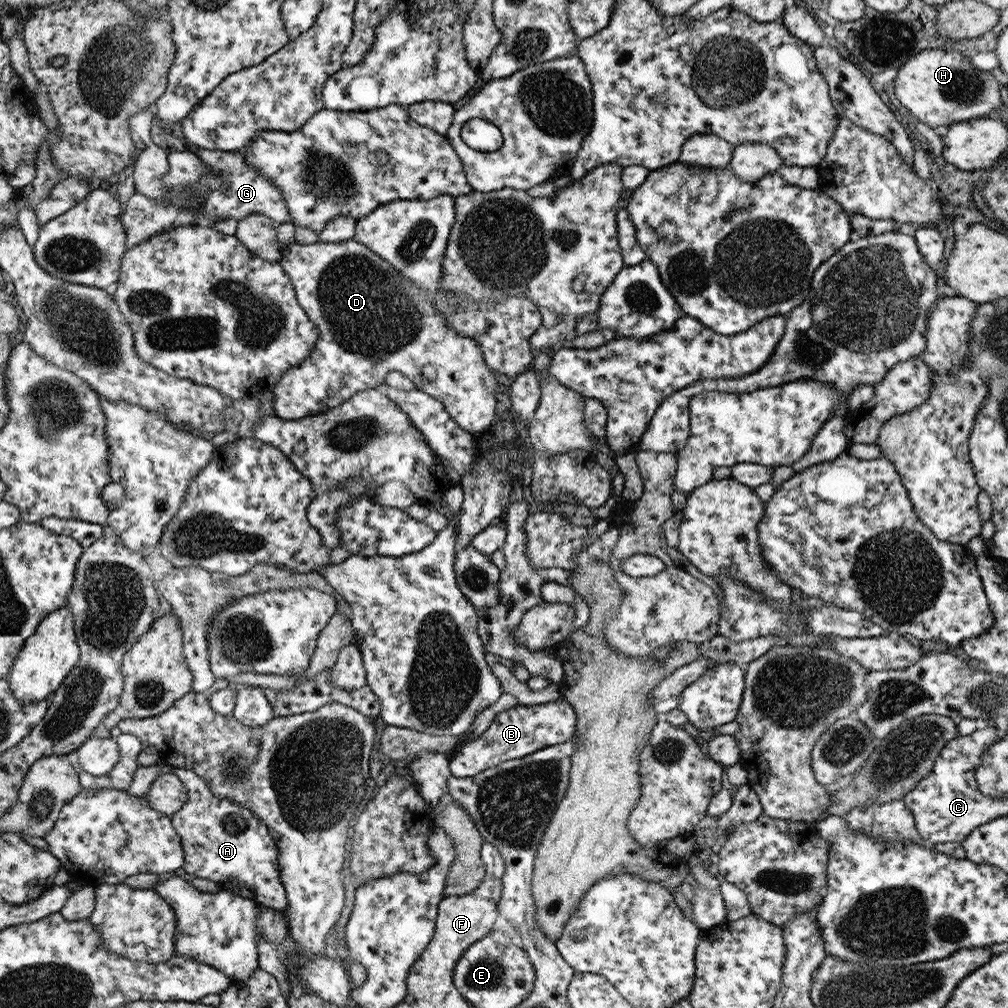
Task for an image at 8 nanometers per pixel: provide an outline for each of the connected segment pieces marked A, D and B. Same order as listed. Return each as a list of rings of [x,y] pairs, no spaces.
[[[175,769],[174,773],[189,790],[187,804],[171,816],[186,852],[184,870],[217,882],[220,890],[250,899],[266,909],[288,910],[287,889],[279,871],[279,847],[272,830],[246,807],[213,795],[208,782],[195,771]]]
[[[348,239],[342,242],[322,242],[319,240],[308,245],[298,244],[297,242],[292,243],[284,251],[280,264],[283,266],[285,273],[292,278],[295,293],[301,306],[307,311],[310,318],[312,318],[317,329],[320,330],[319,340],[317,340],[317,344],[313,348],[313,353],[308,360],[302,362],[300,366],[293,366],[292,369],[284,373],[274,388],[273,406],[275,407],[275,414],[278,414],[280,418],[297,420],[316,416],[321,412],[334,409],[361,390],[376,389],[378,386],[383,386],[388,372],[396,371],[411,378],[416,389],[442,402],[448,414],[450,414],[452,421],[458,423],[464,431],[475,436],[480,436],[482,432],[486,432],[486,428],[490,428],[490,424],[494,423],[498,380],[496,380],[496,373],[488,366],[483,350],[480,348],[477,340],[461,335],[447,321],[447,316],[442,311],[439,311],[430,299],[427,300],[427,296],[412,281],[405,279],[403,274],[399,270],[396,270],[395,266],[392,266],[392,263],[380,258],[380,255],[377,255],[367,246],[364,246],[364,243],[355,241],[354,239]]]
[[[561,697],[559,700],[536,706],[517,704],[500,712],[489,728],[478,737],[463,741],[450,760],[451,776],[468,778],[491,769],[507,760],[527,757],[529,754],[554,745],[560,745],[576,736],[578,715],[573,706]]]

